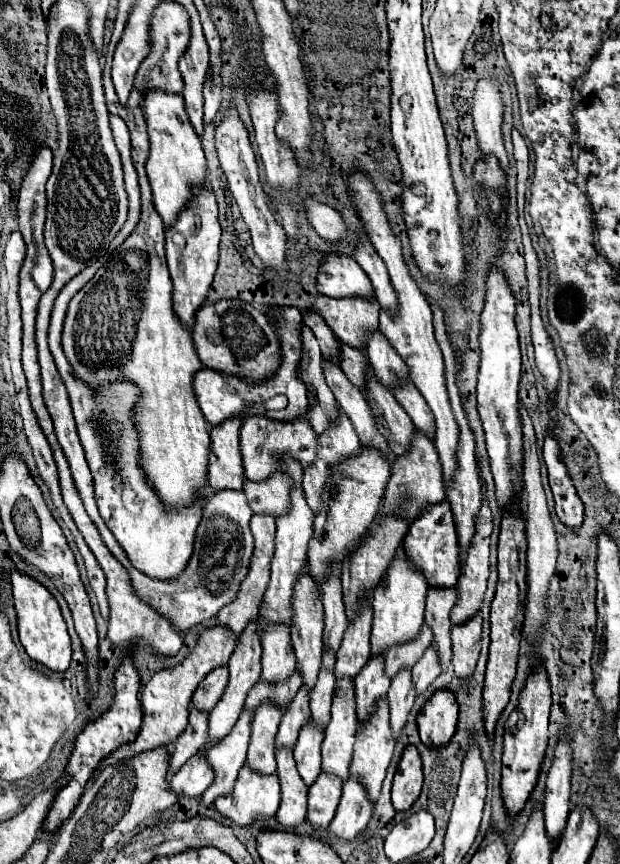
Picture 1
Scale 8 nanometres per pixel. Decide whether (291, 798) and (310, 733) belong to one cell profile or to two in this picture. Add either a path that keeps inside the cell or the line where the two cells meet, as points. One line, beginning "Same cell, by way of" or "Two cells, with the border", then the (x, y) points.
Two cells, with the border (293, 748), (293, 756), (296, 760), (298, 773), (304, 780), (304, 783), (309, 786)

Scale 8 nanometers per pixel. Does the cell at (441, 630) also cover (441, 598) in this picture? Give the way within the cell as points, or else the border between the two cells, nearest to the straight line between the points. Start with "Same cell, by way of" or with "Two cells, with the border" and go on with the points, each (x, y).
Same cell, by way of (438, 614)

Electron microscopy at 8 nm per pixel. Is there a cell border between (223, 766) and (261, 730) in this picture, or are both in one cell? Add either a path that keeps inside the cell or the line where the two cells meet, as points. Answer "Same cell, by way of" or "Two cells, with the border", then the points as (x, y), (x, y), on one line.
Two cells, with the border (245, 764), (245, 762), (247, 761), (247, 752), (252, 734), (252, 721), (254, 718), (254, 712)

